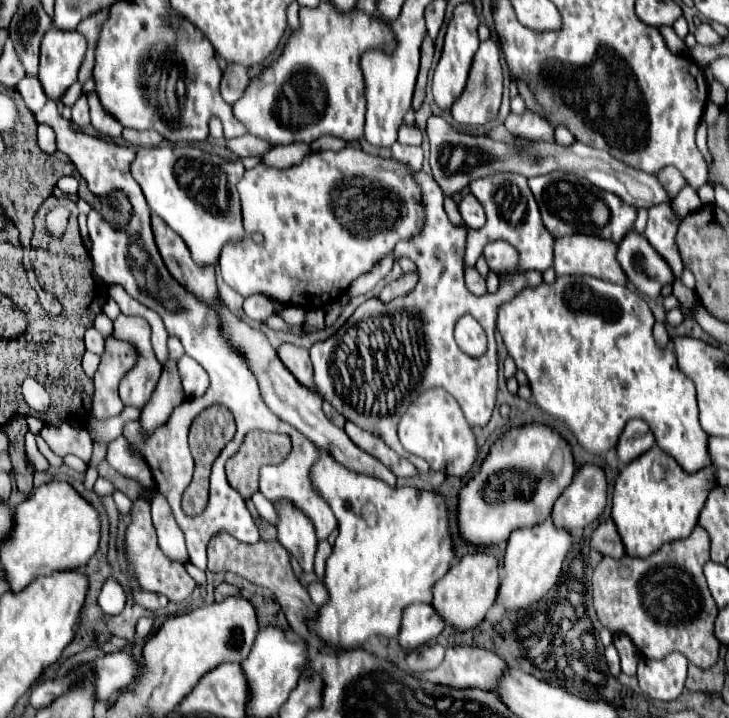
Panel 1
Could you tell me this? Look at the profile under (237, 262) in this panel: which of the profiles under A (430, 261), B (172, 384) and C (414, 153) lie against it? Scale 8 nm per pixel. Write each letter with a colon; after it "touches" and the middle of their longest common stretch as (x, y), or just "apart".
A: touches (424, 211)
B: apart
C: touches (404, 163)

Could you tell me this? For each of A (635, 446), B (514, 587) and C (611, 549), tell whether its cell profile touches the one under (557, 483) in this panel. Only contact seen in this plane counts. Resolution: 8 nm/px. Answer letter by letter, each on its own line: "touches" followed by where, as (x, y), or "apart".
A: apart
B: touches (526, 527)
C: apart

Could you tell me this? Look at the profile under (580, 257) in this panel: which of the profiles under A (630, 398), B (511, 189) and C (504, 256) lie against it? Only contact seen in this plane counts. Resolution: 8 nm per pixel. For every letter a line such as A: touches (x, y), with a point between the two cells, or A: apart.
A: touches (593, 277)
B: touches (551, 252)
C: apart

